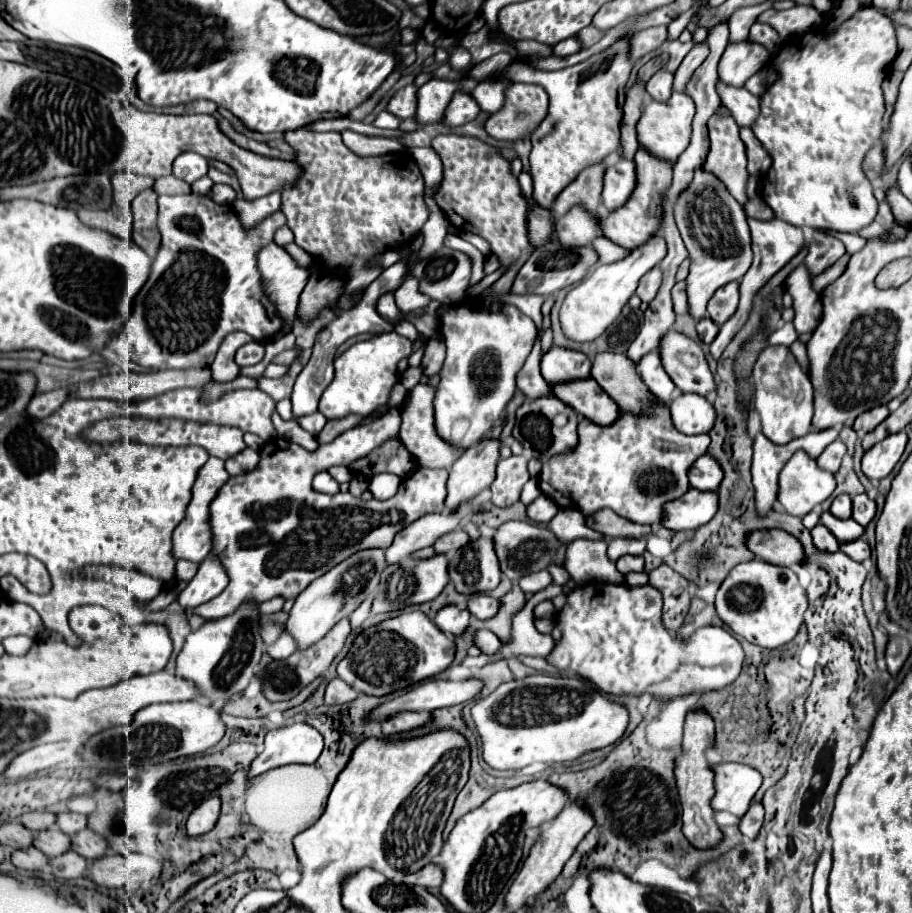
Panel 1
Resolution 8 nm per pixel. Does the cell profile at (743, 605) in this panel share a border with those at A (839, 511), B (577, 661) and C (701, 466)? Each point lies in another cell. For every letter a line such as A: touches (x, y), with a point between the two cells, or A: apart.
A: apart
B: touches (731, 631)
C: apart

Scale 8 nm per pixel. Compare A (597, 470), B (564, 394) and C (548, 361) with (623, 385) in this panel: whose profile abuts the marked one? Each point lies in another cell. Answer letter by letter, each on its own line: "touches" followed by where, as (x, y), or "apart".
A: touches (641, 411)
B: touches (605, 392)
C: touches (590, 368)

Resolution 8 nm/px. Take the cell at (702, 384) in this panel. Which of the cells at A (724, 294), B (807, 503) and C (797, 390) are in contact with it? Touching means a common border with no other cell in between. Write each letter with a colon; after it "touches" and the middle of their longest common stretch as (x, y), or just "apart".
A: apart
B: apart
C: apart

